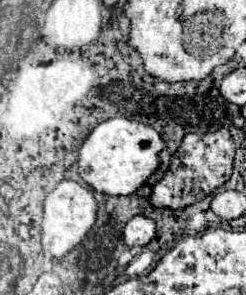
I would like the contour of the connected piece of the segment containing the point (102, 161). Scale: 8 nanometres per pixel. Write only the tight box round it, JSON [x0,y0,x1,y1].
[79,117,165,195]

